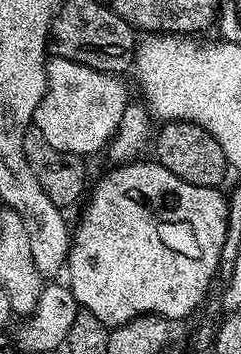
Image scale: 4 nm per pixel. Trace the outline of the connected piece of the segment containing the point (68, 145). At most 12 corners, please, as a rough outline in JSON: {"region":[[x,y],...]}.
{"region":[[45,63],[33,126],[64,154],[97,154],[131,98],[115,74]]}

